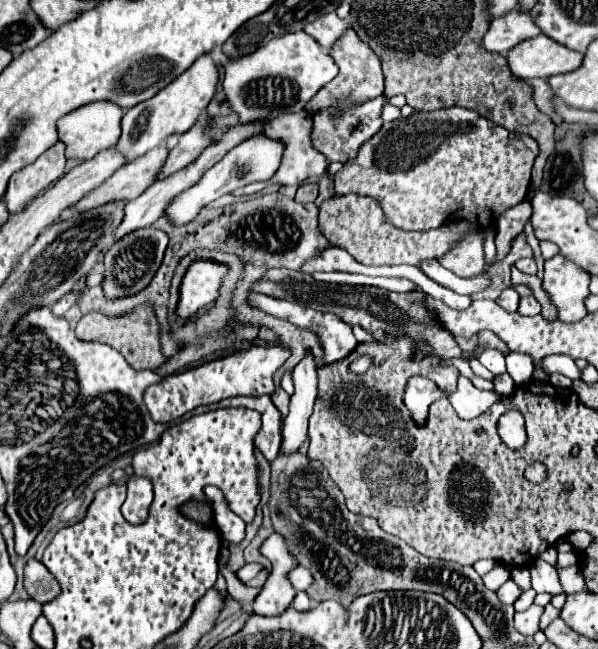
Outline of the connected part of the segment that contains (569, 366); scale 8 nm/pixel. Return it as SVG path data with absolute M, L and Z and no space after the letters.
M550 355L550 357L544 357L538 361L538 367L544 369L546 375L552 375L552 373L562 373L570 379L578 379L580 377L580 371L574 363L572 357L566 357L566 355Z

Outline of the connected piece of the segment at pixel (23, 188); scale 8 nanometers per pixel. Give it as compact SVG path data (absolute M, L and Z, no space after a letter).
M58 141L44 155L40 155L34 163L28 163L28 167L22 167L20 171L16 171L4 195L8 201L8 211L10 213L20 211L42 189L58 181L64 173L64 163L66 163L64 143Z

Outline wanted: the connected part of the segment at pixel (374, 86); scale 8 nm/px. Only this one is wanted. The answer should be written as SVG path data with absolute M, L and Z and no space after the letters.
M352 29L348 33L344 33L340 43L336 43L330 49L330 57L338 63L340 71L328 85L324 85L324 89L318 95L312 97L312 101L306 105L308 113L318 113L322 109L332 107L334 103L342 103L342 105L362 103L364 99L374 99L384 93L384 81L382 81L384 77L382 77L382 69L380 69L380 59L372 53L372 49L366 43L362 43L358 39L358 35Z

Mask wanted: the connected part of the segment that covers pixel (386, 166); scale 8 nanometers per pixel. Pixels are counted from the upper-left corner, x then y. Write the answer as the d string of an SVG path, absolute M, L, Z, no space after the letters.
M464 107L422 113L416 111L410 117L400 117L396 121L384 123L380 131L360 147L356 159L344 163L344 167L334 175L334 191L338 195L356 193L376 199L382 205L388 221L400 229L428 231L442 227L446 221L464 219L470 225L470 231L466 233L466 237L456 241L444 257L440 257L440 265L462 279L470 279L482 273L480 265L484 259L486 231L494 229L492 223L496 223L496 219L506 209L526 199L530 171L538 151L538 143L532 137L510 133L504 127L486 121L476 111Z

